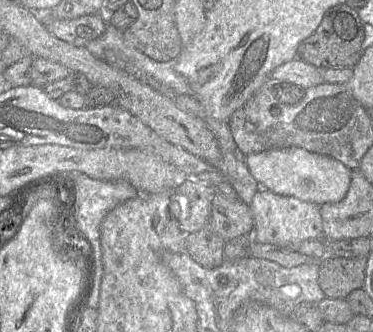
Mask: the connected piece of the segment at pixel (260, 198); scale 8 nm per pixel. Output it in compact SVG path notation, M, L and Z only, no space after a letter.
M260 187L249 204L254 219L252 240L277 247L295 246L323 235L320 206L292 196L283 196Z

